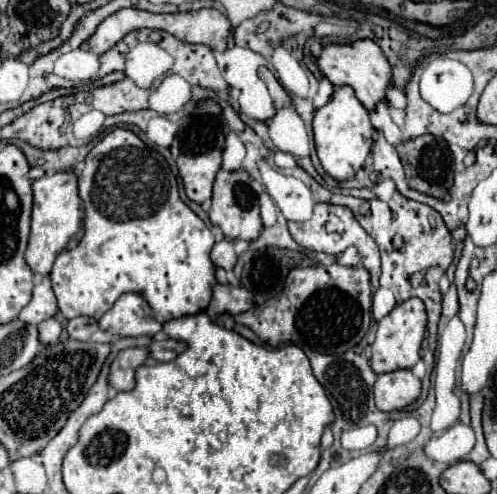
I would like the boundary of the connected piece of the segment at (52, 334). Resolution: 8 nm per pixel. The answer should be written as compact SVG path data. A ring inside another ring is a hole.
M48 318L44 322L38 324L38 340L40 344L44 346L50 346L50 344L56 344L58 342L58 336L60 336L60 324L56 322L56 318Z

